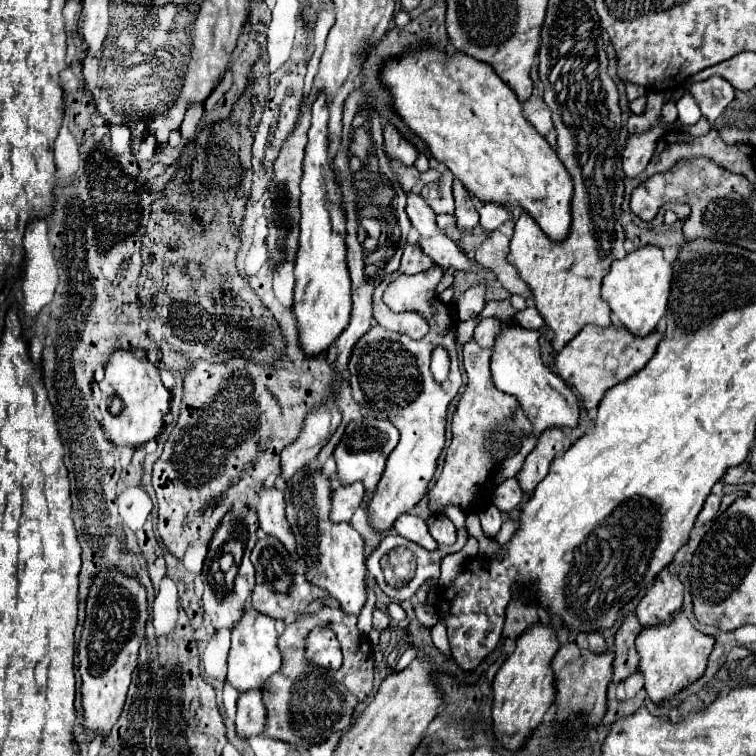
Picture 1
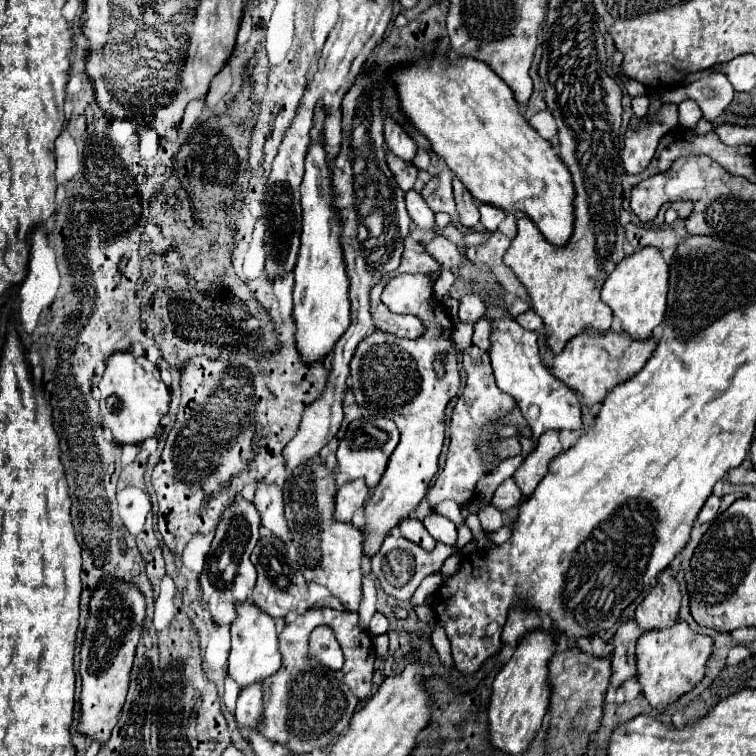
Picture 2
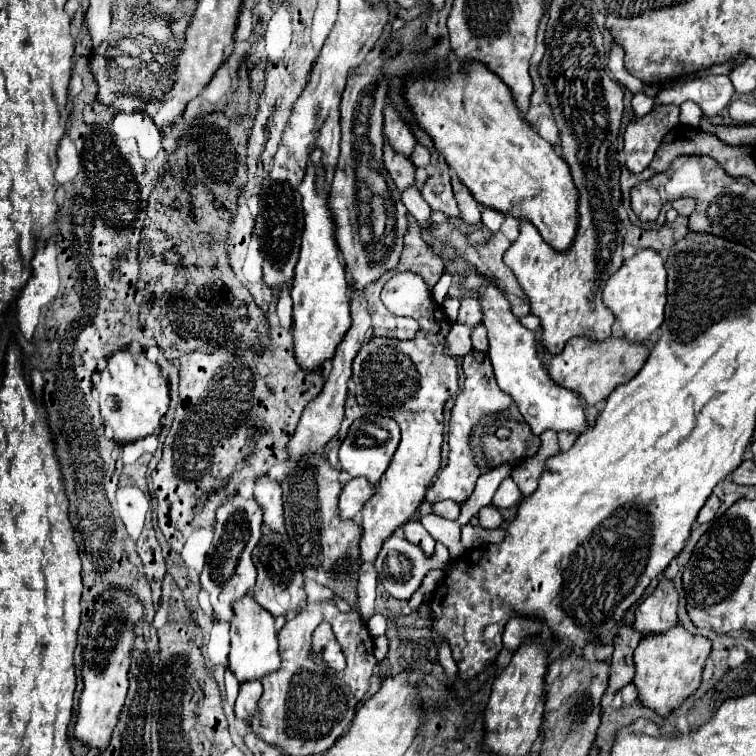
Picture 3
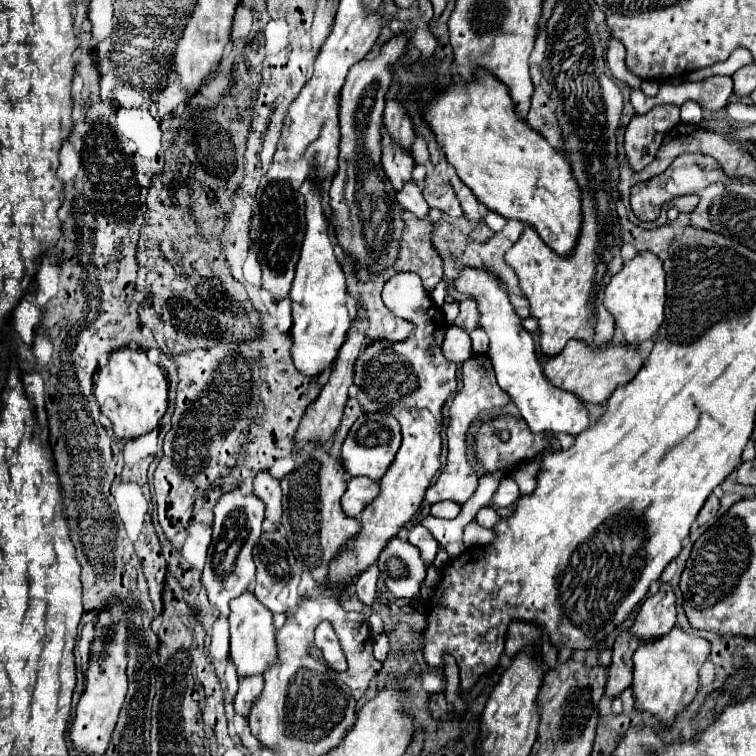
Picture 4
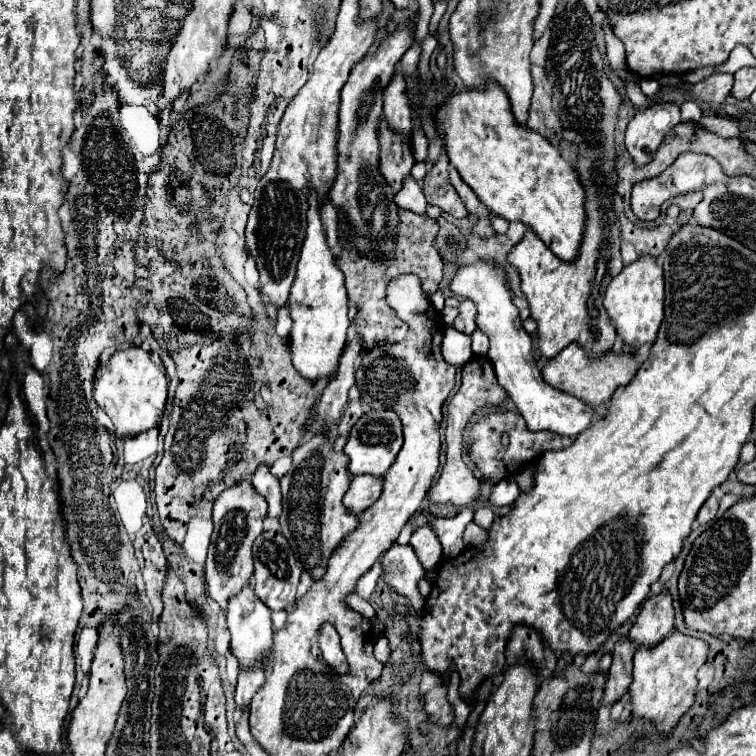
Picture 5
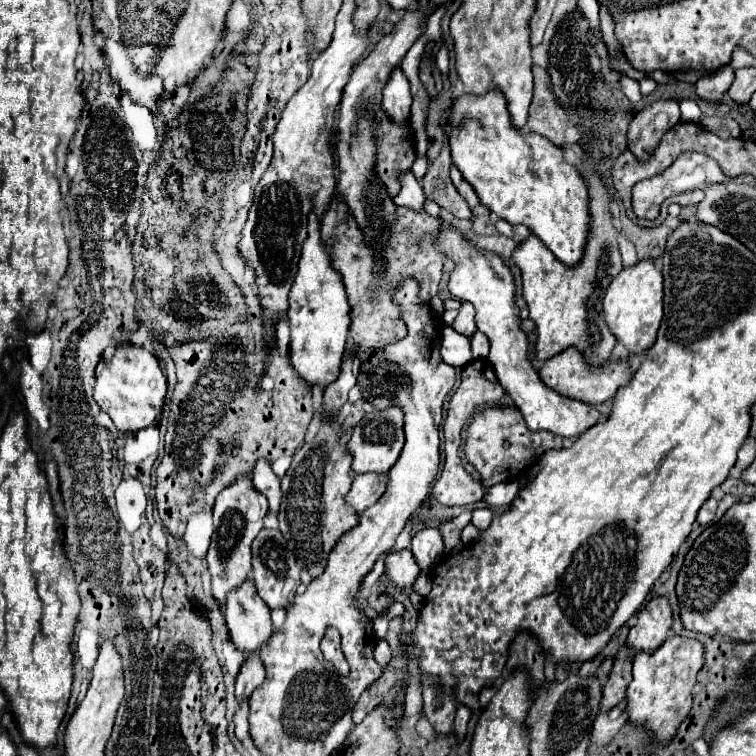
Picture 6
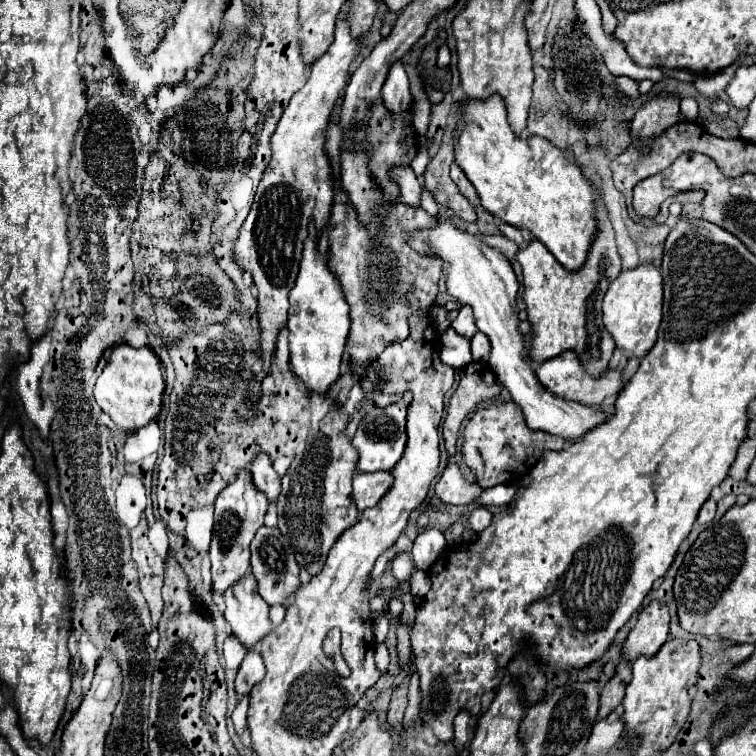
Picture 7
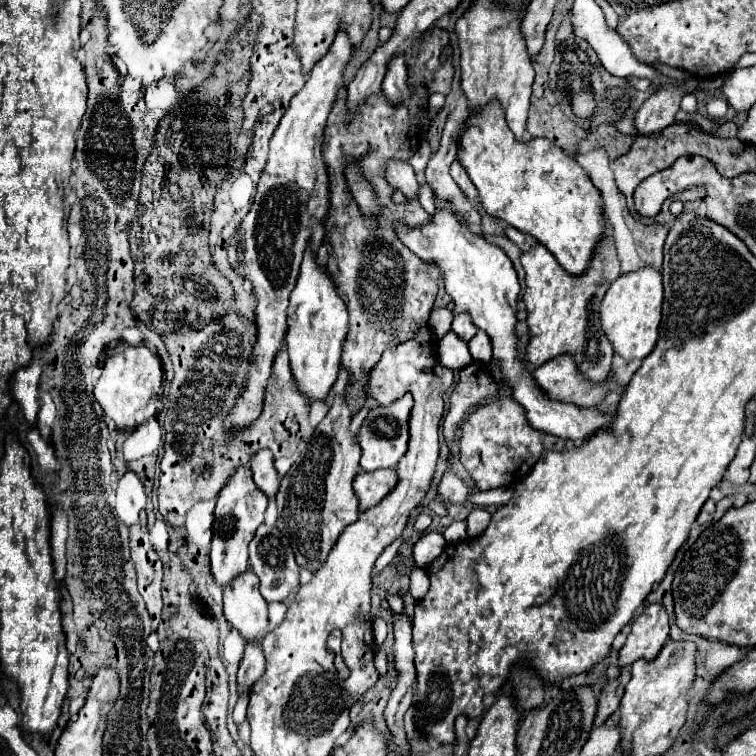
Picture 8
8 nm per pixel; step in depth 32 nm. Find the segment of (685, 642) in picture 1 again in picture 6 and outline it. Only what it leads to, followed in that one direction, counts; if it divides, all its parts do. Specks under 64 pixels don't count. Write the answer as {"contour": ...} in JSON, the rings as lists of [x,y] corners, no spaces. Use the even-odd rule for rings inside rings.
{"contour":[[[678,634],[666,638],[662,648],[656,648],[654,652],[638,652],[634,656],[634,680],[626,690],[628,718],[634,724],[650,728],[660,742],[670,742],[692,708],[692,688],[696,686],[696,674],[704,664],[704,652],[706,648],[702,642]]]}

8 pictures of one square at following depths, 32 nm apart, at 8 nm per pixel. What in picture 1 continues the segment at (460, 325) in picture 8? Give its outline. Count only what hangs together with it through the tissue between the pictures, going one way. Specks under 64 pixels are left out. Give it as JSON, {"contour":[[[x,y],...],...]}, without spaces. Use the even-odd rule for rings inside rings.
{"contour":[[[474,284],[474,288],[468,288],[458,300],[456,300],[456,310],[458,310],[458,320],[470,320],[472,316],[480,314],[486,304],[486,284]]]}

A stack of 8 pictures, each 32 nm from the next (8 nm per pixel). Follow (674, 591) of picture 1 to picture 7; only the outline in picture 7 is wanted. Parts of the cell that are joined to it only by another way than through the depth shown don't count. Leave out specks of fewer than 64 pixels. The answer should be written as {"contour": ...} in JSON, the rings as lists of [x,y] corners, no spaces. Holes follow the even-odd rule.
{"contour":[[[652,600],[638,614],[636,626],[630,630],[624,642],[624,658],[636,660],[638,656],[652,656],[668,640],[670,632],[670,612],[666,602]]]}

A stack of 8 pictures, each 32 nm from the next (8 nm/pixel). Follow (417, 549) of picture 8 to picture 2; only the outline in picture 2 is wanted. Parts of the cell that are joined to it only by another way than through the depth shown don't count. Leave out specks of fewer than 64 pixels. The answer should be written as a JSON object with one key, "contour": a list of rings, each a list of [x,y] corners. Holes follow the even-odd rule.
{"contour":[[[408,516],[408,518],[404,518],[404,520],[398,524],[398,528],[400,528],[402,536],[408,538],[410,542],[416,542],[418,546],[422,546],[422,548],[426,548],[426,550],[434,550],[436,540],[428,534],[428,530],[426,530],[426,526],[422,524],[422,520]]]}

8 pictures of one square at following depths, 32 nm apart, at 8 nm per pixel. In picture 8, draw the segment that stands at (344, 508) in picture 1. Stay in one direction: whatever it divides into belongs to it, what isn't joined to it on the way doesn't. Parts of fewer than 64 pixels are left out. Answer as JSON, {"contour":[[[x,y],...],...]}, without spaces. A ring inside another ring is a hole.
{"contour":[[[378,470],[378,472],[362,472],[354,480],[354,492],[358,496],[360,510],[368,510],[380,502],[392,488],[396,486],[396,470]]]}

